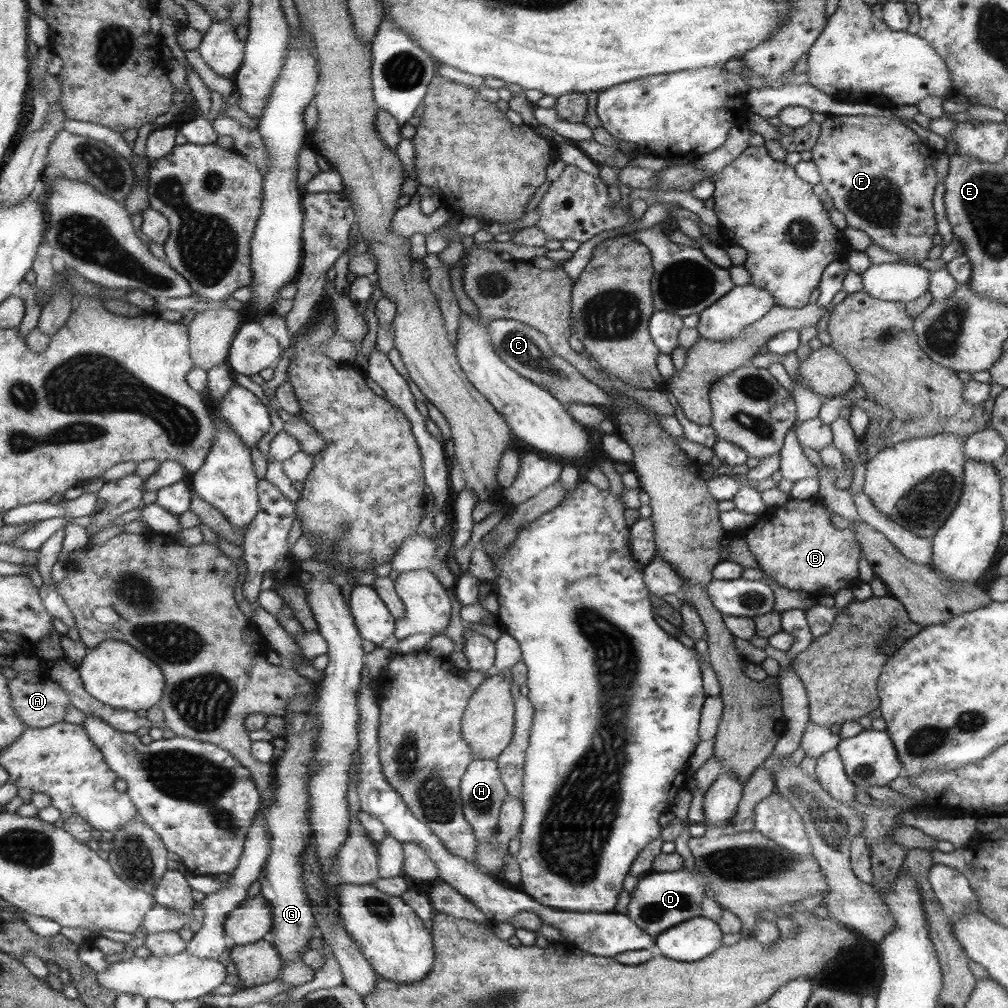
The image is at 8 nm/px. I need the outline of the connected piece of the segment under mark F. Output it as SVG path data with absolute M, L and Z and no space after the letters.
M828 115L824 122L820 123L820 136L815 142L814 148L810 151L811 161L815 164L820 181L818 182L825 192L831 197L832 207L843 214L845 217L846 226L849 228L856 228L862 230L867 234L871 243L885 249L891 253L897 253L899 262L916 262L929 258L928 251L931 248L931 236L935 234L935 220L933 220L933 208L931 208L931 196L933 196L933 188L935 188L935 172L933 172L933 158L937 156L933 154L927 146L921 144L921 140L917 138L917 134L913 134L911 130L900 122L897 117L886 118L885 116L838 116Z

